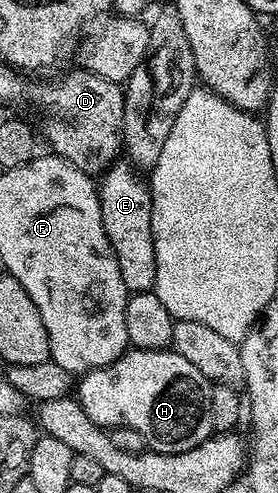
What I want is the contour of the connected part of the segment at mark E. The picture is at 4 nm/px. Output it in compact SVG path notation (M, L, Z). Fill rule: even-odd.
M117 161L103 172L98 179L100 192L100 208L102 209L102 225L106 229L106 237L110 237L110 245L114 249L114 257L118 257L118 269L122 273L122 281L130 293L150 291L156 285L156 250L152 236L152 188L145 176L128 161Z

